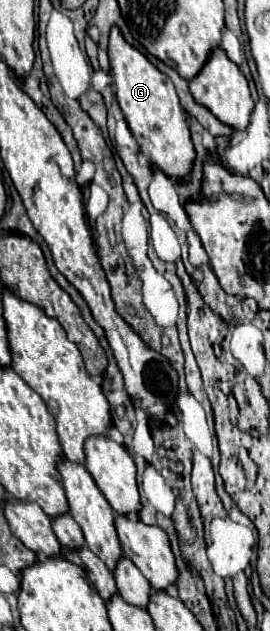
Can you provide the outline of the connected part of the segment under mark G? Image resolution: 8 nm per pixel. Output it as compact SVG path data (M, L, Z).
M116 27L110 33L108 55L114 75L116 99L138 143L138 149L148 157L150 165L162 169L162 173L166 173L170 179L182 179L192 171L196 151L190 139L186 111L178 103L178 95L170 77L160 73L140 51L130 47Z

